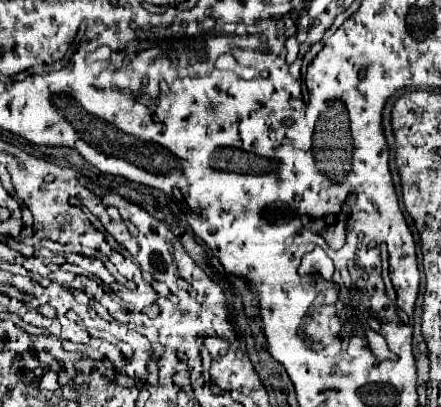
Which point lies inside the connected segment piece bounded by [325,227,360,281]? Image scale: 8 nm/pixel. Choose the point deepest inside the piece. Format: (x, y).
(340, 258)

